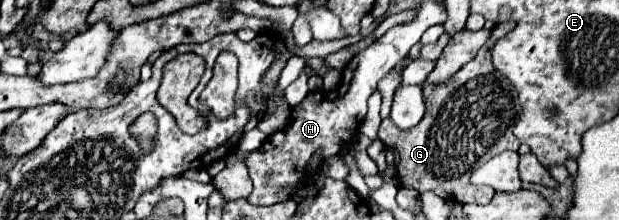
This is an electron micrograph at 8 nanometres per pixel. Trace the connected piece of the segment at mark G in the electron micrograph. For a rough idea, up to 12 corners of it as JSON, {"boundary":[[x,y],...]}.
{"boundary":[[515,26],[442,86],[422,84],[426,116],[382,120],[402,186],[460,204],[494,188],[470,176],[518,150],[510,92],[490,60]]}

